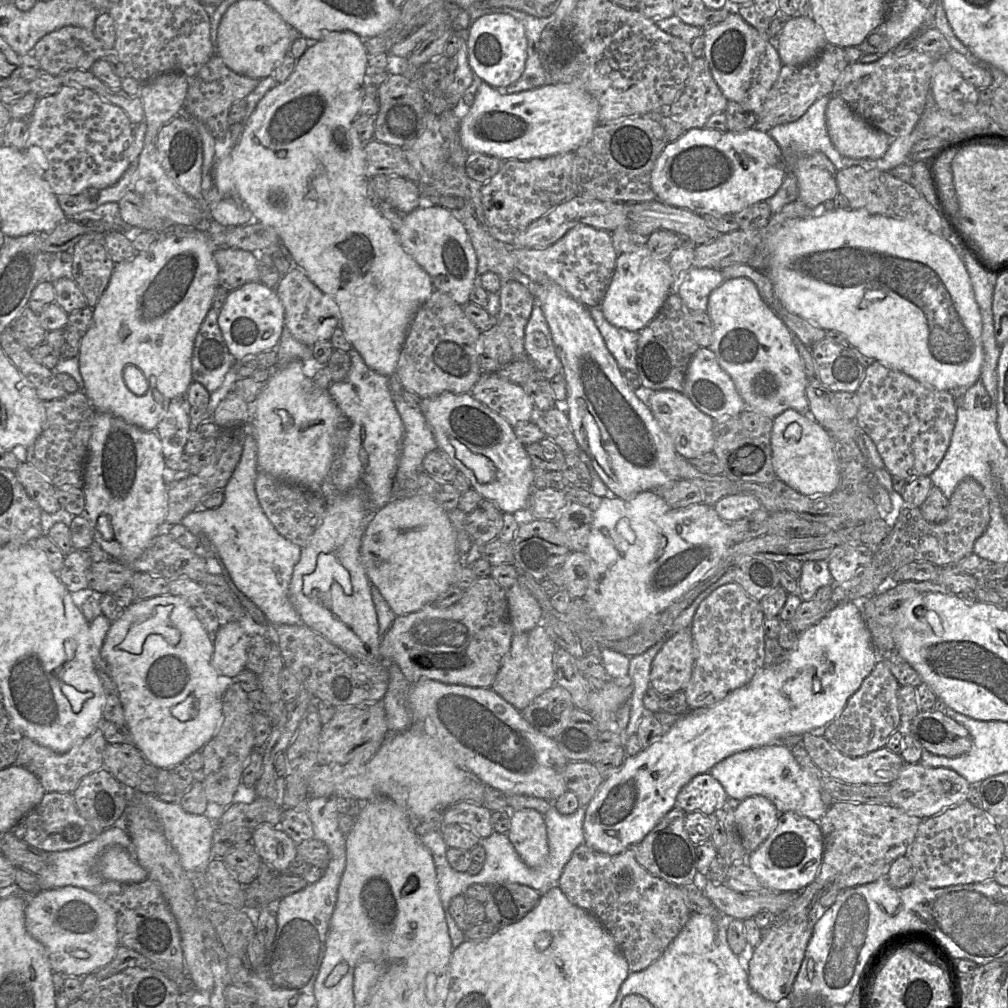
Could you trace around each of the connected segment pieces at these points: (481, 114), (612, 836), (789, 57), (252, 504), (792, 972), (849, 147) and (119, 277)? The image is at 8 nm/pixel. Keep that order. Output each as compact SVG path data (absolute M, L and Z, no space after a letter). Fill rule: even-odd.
M549 81L548 84L518 93L502 95L486 82L479 86L473 105L460 119L459 137L468 152L479 152L509 159L530 160L556 154L574 152L592 136L598 122L597 101L583 88L566 82Z
M843 602L825 617L800 633L794 649L778 663L762 667L745 685L735 689L718 703L690 709L666 729L649 747L634 756L626 756L619 769L605 778L588 804L583 823L584 843L609 854L619 854L639 842L674 807L679 791L696 775L709 773L723 759L751 748L780 741L782 737L803 735L824 729L844 709L878 661L878 653L861 613L860 602Z
M809 16L785 20L776 49L782 64L802 66L814 60L827 45L823 29Z
M249 421L240 461L223 489L223 503L213 509L197 509L187 514L181 523L195 535L205 535L209 539L235 586L260 608L270 623L303 624L288 595L292 573L300 559L302 547L282 536L265 515L255 491L257 474L257 443Z
M807 919L798 924L772 924L763 931L762 940L753 949L747 966L748 982L755 993L774 1003L791 997L793 983L804 959L814 924Z
M831 96L826 108L828 133L834 147L849 158L881 158L891 137L861 118L845 100Z
M195 233L194 236L159 236L151 248L145 252L136 253L131 259L115 264L108 286L93 308L93 318L86 332L83 333L80 351L78 354L79 370L84 382L84 393L97 412L111 413L136 425L146 431L155 431L158 423L165 417L171 400L184 397L192 379L192 356L197 333L207 313L212 308L215 290L219 286L218 267L213 254L215 249L208 233ZM126 365L137 366L149 382L149 389L144 395L132 393L123 379L123 370Z

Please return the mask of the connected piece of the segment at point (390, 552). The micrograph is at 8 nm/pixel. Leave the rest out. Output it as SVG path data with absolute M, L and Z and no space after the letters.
M426 496L393 498L384 507L371 512L360 547L361 561L371 584L380 590L396 616L403 616L432 604L453 584L453 572L461 563L449 512Z

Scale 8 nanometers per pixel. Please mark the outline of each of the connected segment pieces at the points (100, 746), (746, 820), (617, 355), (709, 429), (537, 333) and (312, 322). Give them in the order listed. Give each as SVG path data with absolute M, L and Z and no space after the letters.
M100 727L65 753L57 753L23 736L20 742L15 765L22 766L33 773L46 792L72 793L79 781L86 775L103 767L103 754L107 741Z
M754 795L740 801L734 809L735 827L747 852L757 849L774 831L779 811L768 798Z
M599 306L589 308L605 344L622 370L637 371L636 349L639 332L619 328L607 321Z
M665 389L644 390L643 398L661 428L671 438L674 448L680 456L692 460L713 451L715 420L699 410L688 396L682 392Z
M538 303L534 305L525 327L524 346L526 356L546 380L562 373L562 364L556 354L550 328Z
M290 269L275 287L283 305L284 326L299 342L312 347L330 340L336 328L340 328L340 312L333 298L323 293L301 270Z

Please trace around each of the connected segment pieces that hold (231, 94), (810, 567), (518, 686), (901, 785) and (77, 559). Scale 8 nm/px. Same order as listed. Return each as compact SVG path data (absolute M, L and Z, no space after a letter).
M213 54L196 75L190 78L183 112L202 122L216 140L221 140L230 127L230 107L236 101L245 99L256 88L259 80L235 73L226 66L219 55Z
M826 560L802 562L802 574L798 581L798 594L805 602L810 601L821 587L834 587L835 584Z
M541 623L530 631L514 634L491 689L517 710L524 710L535 698L555 685L554 654L556 650L549 630Z
M920 762L905 763L897 779L890 783L892 805L922 820L938 815L968 799L970 784L960 774L945 767L927 767Z
M73 549L66 555L58 577L70 593L88 586L88 571L93 563L91 552L87 549Z

